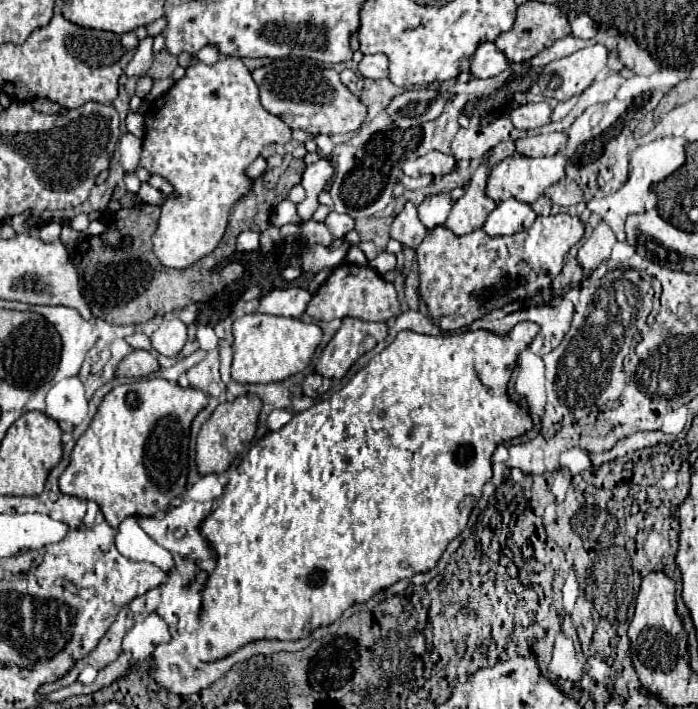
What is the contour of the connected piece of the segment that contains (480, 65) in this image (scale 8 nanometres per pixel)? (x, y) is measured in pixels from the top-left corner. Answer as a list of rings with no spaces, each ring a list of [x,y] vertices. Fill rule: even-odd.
[[[482,43],[474,53],[474,61],[470,63],[470,73],[480,79],[496,77],[504,69],[508,69],[508,65],[510,63],[506,55],[494,43]]]

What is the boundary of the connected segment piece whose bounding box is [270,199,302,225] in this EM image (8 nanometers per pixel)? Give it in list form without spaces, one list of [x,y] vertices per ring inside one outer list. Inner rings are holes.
[[[288,199],[278,203],[278,207],[274,209],[270,221],[290,221],[290,223],[296,223],[296,225],[302,223],[302,219],[298,217],[298,211],[296,211],[296,205]]]

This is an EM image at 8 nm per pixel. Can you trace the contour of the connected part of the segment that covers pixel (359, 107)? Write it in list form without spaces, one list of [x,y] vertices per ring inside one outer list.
[[[276,59],[270,65],[254,69],[252,77],[260,89],[262,107],[280,117],[290,129],[302,129],[312,135],[352,133],[366,119],[366,107],[340,83],[338,73],[318,67],[314,61]]]

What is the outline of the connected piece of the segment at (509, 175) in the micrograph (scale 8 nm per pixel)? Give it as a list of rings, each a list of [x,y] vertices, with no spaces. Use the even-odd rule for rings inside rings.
[[[512,155],[508,159],[502,159],[496,167],[490,169],[488,173],[488,183],[486,183],[486,195],[500,203],[504,199],[518,199],[522,203],[534,203],[550,185],[560,181],[564,177],[564,167],[566,167],[566,157],[554,155],[554,157],[524,157],[524,155]]]

